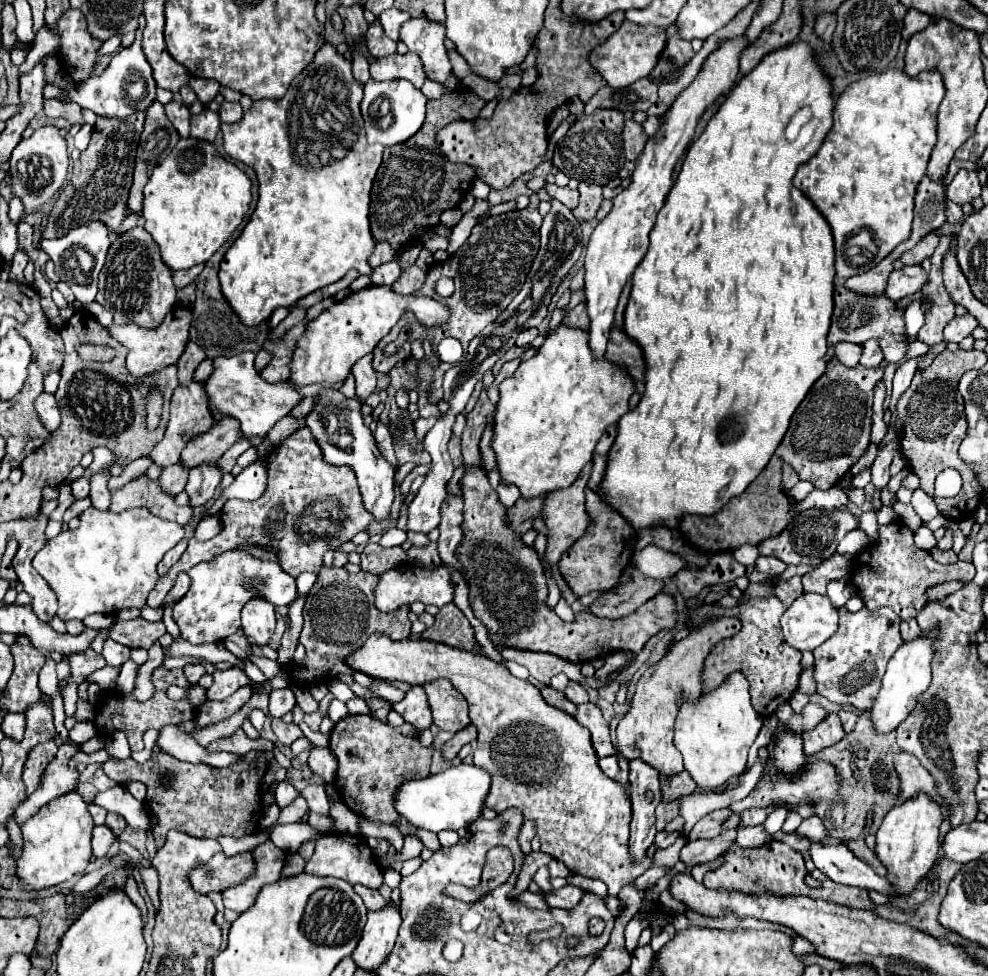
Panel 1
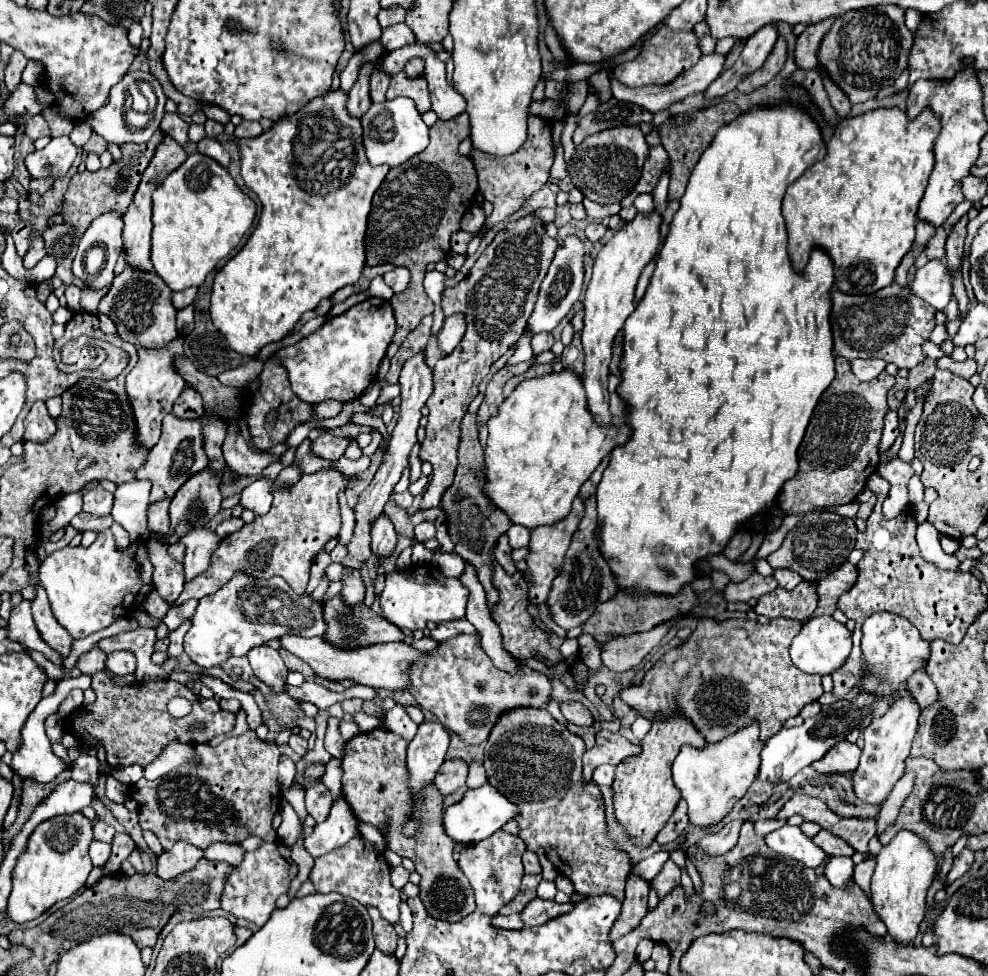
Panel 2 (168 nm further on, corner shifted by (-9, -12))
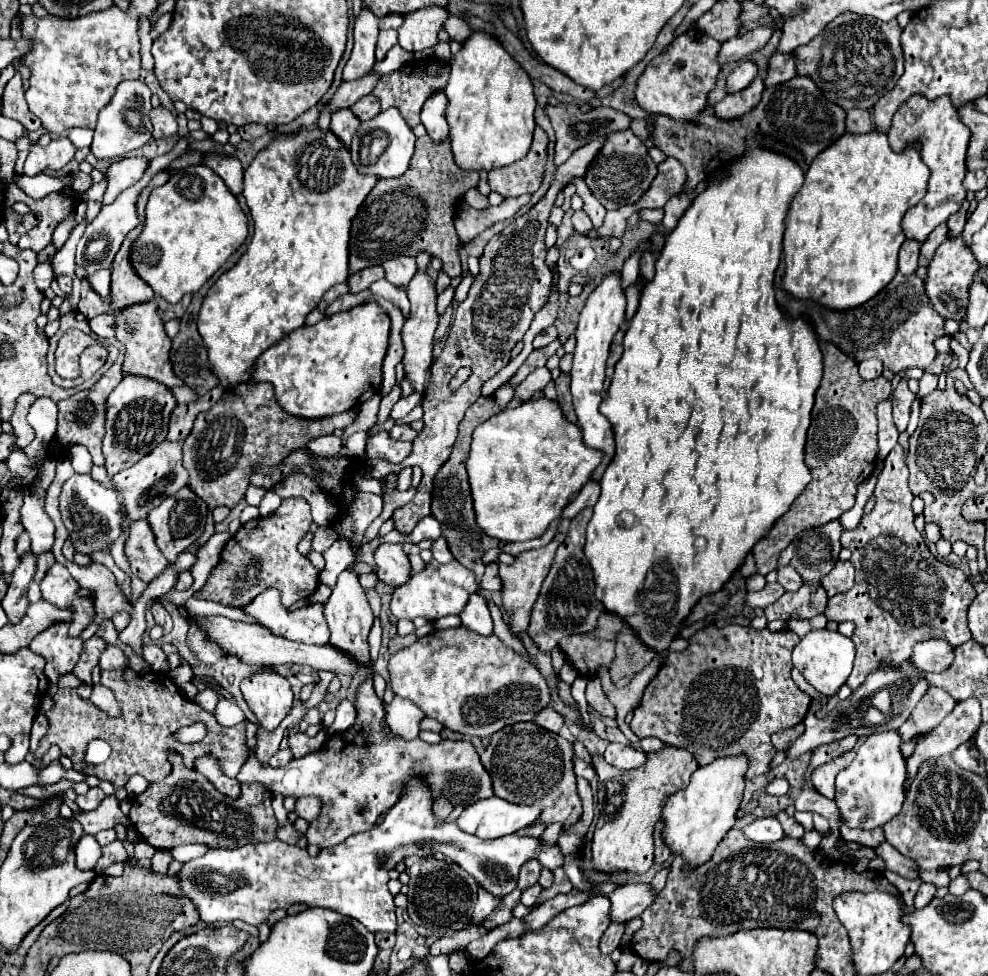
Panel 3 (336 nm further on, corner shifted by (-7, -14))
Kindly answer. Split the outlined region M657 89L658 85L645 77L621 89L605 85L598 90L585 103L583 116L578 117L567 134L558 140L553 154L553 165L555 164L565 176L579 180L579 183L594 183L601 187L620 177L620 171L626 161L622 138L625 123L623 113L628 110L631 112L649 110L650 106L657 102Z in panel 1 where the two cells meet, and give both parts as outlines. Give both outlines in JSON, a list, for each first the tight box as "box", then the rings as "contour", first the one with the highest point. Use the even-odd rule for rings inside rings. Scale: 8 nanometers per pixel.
[{"box":[582,77,658,117],"contour":[[[648,77],[632,82],[631,85],[614,89],[605,85],[598,90],[595,95],[585,103],[582,115],[584,117],[594,114],[598,109],[620,110],[620,113],[636,111],[647,111],[652,104],[657,102],[658,85],[650,82]]]},{"box":[553,109,626,187],"contour":[[[598,109],[594,114],[578,117],[567,134],[558,140],[553,154],[553,165],[565,176],[579,180],[579,183],[594,183],[601,187],[620,177],[626,161],[622,138],[625,123],[623,115],[620,110]]]}]

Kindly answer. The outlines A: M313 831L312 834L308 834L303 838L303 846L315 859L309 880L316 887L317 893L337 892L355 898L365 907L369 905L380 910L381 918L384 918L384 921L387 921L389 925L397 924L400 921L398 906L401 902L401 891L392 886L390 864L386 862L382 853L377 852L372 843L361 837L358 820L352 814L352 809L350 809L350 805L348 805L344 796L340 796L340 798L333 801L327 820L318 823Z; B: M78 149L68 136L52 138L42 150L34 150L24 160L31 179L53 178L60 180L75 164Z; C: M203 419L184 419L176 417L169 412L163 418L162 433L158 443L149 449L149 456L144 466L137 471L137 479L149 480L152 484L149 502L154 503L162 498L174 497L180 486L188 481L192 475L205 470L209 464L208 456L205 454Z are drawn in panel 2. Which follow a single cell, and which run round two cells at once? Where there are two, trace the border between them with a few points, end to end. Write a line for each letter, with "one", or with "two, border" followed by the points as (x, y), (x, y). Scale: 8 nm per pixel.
A: two, border (360, 837), (353, 837), (344, 845), (315, 859)
B: one
C: one

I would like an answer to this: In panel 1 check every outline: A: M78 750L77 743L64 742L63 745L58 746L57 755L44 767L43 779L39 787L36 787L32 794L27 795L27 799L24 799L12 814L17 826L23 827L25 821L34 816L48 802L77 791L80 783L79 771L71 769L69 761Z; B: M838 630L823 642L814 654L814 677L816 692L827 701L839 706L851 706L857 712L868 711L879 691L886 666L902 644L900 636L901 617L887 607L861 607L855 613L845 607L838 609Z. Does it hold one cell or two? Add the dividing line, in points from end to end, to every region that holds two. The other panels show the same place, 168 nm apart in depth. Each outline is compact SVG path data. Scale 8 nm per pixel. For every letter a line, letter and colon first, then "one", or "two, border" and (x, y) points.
A: one
B: one

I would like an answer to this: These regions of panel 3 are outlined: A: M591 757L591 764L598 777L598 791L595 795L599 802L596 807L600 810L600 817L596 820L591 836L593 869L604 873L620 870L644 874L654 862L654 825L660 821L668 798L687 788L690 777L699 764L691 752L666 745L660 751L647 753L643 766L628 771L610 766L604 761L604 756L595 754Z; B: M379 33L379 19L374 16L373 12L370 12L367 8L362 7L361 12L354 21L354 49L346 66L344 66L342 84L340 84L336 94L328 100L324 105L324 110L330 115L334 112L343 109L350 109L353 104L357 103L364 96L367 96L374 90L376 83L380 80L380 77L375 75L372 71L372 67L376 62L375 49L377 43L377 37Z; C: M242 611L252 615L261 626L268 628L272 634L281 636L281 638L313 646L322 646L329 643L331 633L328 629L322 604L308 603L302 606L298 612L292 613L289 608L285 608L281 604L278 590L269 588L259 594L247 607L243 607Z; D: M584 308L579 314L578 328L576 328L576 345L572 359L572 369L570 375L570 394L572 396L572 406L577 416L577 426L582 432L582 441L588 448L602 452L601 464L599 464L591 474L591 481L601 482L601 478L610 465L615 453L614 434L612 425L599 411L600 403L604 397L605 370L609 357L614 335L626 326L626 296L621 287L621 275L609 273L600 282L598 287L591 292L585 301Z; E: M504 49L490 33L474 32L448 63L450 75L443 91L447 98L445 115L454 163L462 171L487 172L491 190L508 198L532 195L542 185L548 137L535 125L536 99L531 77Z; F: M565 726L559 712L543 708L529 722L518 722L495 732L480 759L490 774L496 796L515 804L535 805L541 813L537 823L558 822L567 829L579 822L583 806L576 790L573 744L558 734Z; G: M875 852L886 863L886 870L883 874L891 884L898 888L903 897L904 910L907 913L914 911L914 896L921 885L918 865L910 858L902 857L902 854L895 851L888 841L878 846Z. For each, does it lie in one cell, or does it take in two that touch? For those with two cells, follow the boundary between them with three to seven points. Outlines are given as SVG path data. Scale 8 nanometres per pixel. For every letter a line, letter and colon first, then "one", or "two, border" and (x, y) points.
A: one
B: two, border (371, 71), (357, 79), (343, 82)
C: one
D: one
E: two, border (536, 126), (532, 132), (529, 149), (523, 157), (508, 165), (496, 167), (488, 173)
F: two, border (530, 722), (536, 723), (540, 727), (544, 727), (548, 731), (557, 734)
G: two, border (886, 869), (903, 874), (910, 879), (918, 879)

